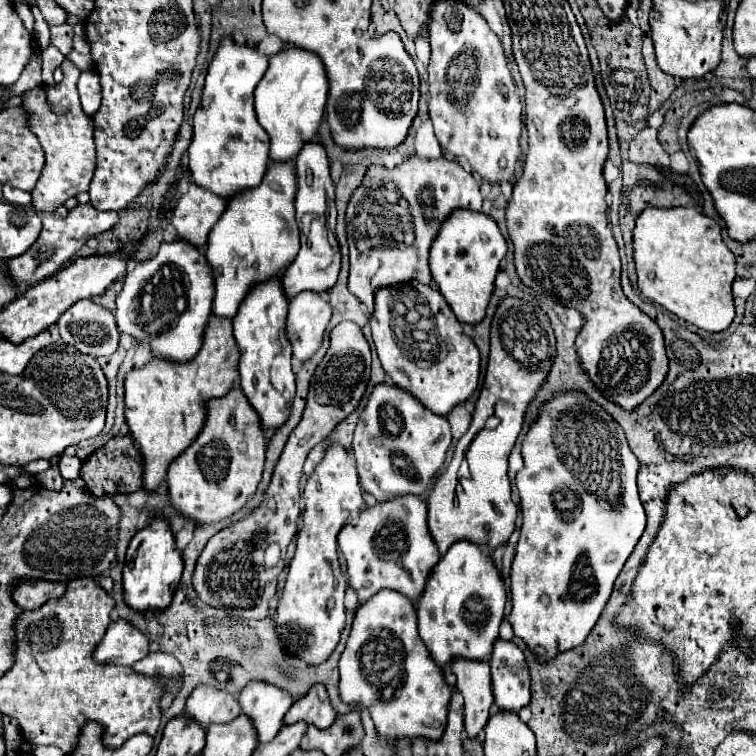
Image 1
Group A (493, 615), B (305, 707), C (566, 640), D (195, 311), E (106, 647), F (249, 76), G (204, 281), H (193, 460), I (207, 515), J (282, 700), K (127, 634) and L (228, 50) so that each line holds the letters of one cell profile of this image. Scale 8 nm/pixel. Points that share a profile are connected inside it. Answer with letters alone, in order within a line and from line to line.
A
B
C
D G
E K
F L
H I
J

